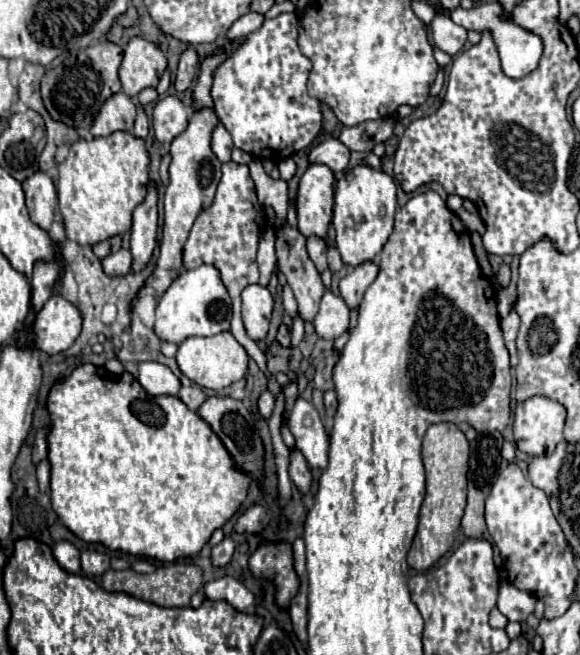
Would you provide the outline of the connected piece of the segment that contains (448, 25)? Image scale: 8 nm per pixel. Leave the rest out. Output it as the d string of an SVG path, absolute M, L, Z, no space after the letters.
M435 15L431 25L433 25L433 43L447 55L457 55L467 43L467 29L455 25L449 17Z

